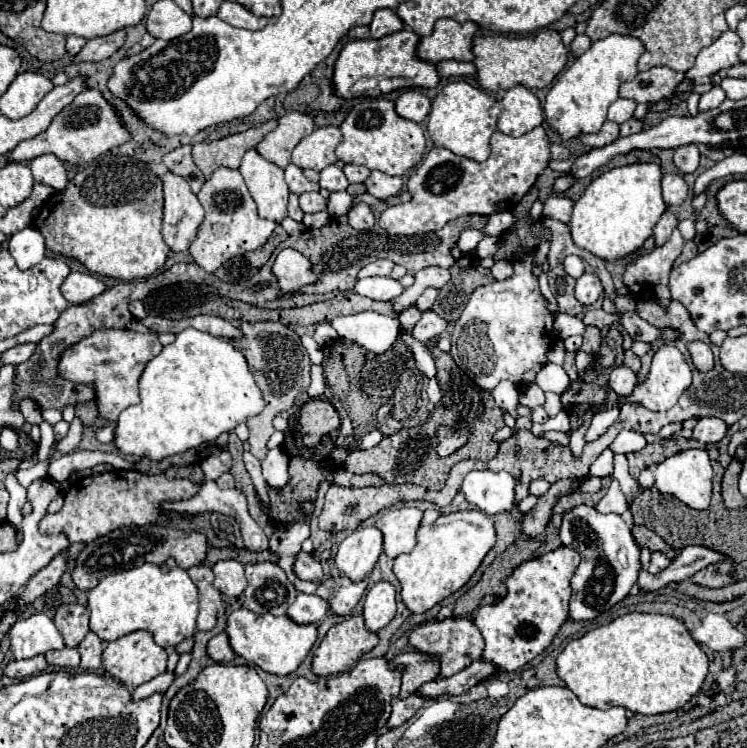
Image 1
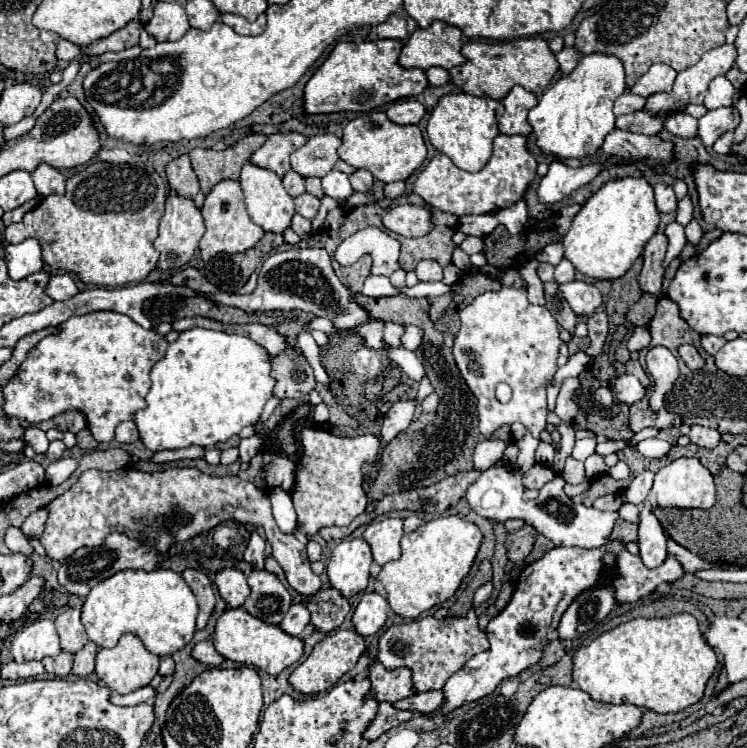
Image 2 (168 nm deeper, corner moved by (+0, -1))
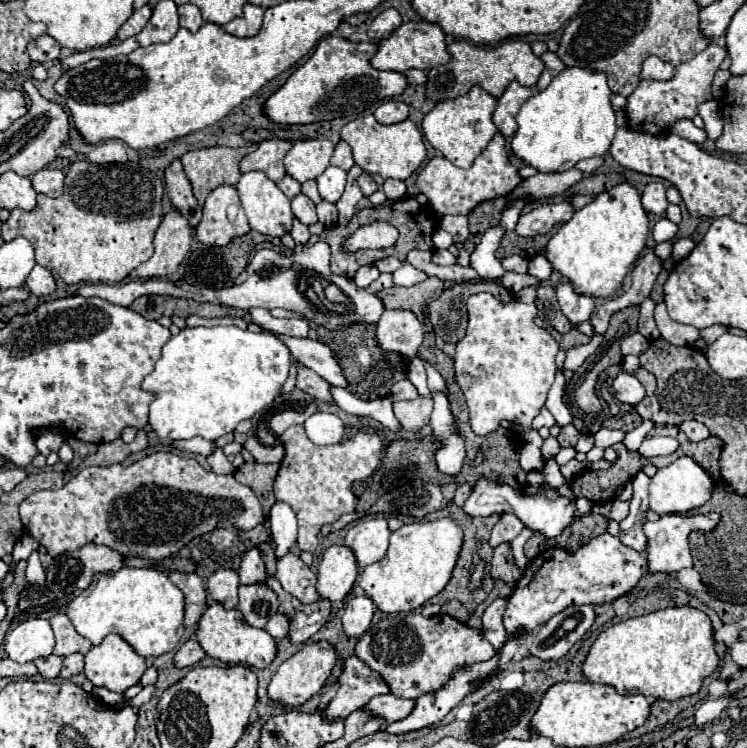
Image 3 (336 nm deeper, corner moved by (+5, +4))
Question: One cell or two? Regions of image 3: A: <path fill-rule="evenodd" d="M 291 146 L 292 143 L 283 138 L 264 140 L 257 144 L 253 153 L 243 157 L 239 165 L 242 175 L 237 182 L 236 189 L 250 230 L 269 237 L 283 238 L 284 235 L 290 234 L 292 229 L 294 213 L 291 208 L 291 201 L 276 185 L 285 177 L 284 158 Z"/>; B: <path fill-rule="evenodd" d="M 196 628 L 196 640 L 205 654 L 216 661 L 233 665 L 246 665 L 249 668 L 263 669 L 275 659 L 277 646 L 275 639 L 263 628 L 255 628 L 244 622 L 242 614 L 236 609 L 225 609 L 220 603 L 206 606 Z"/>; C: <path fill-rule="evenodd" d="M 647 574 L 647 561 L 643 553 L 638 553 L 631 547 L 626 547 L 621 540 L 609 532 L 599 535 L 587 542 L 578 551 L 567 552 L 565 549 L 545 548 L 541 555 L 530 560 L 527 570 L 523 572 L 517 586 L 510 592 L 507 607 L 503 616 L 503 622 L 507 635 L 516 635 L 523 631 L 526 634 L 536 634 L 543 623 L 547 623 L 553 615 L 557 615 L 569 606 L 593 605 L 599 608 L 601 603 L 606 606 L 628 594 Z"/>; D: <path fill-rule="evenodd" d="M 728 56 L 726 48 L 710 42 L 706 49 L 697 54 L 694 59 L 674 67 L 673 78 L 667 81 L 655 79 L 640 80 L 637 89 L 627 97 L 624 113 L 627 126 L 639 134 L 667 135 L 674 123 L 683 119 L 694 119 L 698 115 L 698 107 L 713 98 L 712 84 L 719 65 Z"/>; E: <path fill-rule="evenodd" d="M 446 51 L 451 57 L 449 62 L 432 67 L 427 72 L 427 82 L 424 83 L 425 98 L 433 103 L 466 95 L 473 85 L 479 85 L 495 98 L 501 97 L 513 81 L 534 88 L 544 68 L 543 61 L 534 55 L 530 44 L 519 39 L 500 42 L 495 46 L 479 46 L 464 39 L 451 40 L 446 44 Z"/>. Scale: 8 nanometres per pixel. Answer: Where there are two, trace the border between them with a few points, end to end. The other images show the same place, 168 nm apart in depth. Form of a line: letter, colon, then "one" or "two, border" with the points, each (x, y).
A: two, border (242, 174), (251, 170), (260, 170), (275, 183)
B: one
C: one
D: one
E: one

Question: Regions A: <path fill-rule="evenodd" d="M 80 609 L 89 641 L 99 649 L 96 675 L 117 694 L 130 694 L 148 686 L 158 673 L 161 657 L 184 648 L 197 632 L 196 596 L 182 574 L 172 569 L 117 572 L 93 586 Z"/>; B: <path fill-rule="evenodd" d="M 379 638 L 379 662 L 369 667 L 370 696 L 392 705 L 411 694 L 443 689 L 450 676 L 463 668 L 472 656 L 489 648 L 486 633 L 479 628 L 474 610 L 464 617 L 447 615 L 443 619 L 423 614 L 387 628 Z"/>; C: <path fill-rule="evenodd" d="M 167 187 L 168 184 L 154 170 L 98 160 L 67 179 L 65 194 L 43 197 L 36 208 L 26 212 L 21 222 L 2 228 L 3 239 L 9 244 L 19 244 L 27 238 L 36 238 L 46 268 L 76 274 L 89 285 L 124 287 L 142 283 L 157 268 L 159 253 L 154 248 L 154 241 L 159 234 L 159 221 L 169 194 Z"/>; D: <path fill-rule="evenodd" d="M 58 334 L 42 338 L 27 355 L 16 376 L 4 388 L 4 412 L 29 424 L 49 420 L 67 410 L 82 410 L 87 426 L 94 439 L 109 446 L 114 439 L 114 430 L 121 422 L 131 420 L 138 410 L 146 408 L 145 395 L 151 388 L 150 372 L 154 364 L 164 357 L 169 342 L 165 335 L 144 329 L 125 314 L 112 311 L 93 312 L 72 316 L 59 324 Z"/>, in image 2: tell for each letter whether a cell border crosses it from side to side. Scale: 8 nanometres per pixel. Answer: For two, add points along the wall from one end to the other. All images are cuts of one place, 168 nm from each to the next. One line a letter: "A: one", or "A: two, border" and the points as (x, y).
A: two, border (99, 649), (111, 647), (126, 632), (130, 632), (134, 633), (150, 651), (160, 657)
B: two, border (379, 662), (390, 669), (406, 665), (411, 670), (411, 682), (414, 693)
C: one
D: one

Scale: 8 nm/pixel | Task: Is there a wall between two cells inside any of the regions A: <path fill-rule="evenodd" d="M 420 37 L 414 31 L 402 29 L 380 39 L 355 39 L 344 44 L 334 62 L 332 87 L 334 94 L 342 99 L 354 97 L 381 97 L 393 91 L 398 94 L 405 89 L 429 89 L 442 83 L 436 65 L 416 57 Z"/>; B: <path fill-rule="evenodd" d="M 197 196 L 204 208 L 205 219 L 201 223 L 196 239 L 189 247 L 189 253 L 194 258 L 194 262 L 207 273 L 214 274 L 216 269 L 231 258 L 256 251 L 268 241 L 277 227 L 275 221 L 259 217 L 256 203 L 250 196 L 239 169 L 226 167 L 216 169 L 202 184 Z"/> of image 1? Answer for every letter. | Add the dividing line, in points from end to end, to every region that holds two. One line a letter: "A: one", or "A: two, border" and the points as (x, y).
A: one
B: one

